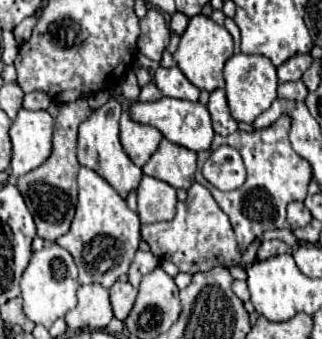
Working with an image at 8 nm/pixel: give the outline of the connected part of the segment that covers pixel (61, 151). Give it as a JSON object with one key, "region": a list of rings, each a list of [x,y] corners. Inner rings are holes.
{"region":[[[87,99],[61,105],[59,117],[55,119],[53,151],[51,151],[49,159],[41,167],[37,167],[37,169],[33,169],[27,175],[17,179],[17,189],[25,197],[25,203],[27,203],[29,211],[35,219],[35,225],[37,225],[37,233],[43,239],[55,241],[57,237],[61,237],[63,233],[69,231],[71,219],[75,215],[77,175],[79,167],[81,167],[77,159],[77,129],[81,125],[81,121],[85,121],[91,113],[93,113],[93,109],[89,107]],[[41,183],[51,185],[51,187],[41,187]]]}

